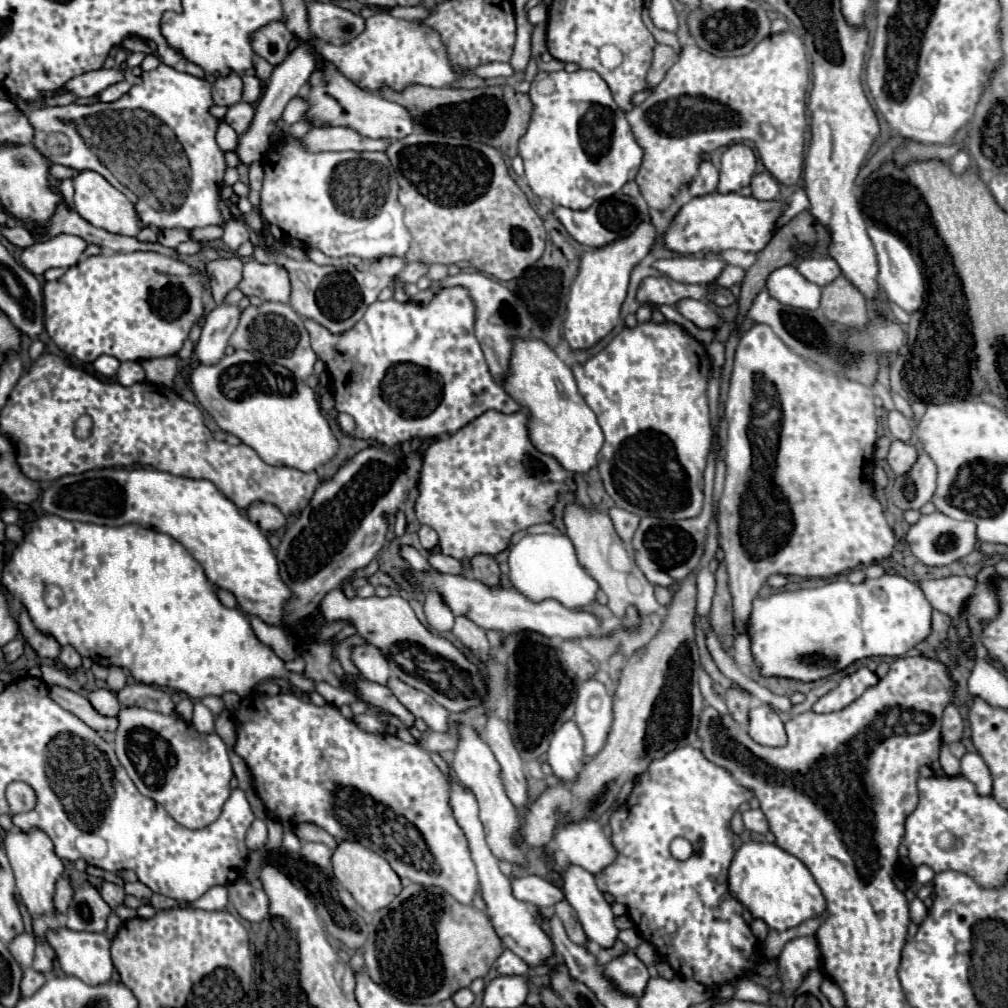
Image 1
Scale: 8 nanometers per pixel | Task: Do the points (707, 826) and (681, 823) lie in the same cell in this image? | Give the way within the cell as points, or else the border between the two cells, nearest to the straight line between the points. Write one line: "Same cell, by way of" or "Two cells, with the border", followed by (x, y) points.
Same cell, by way of (694, 821)

